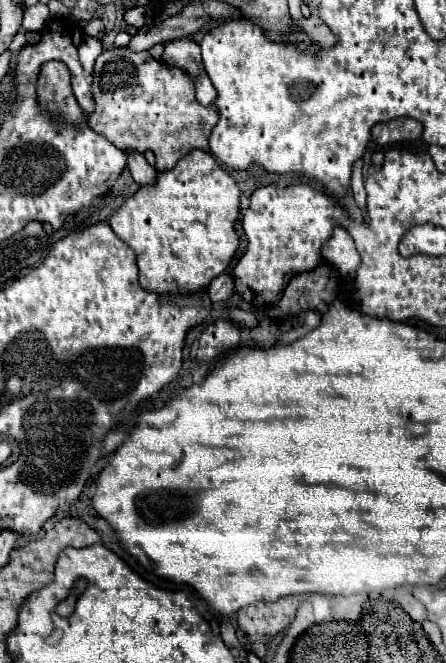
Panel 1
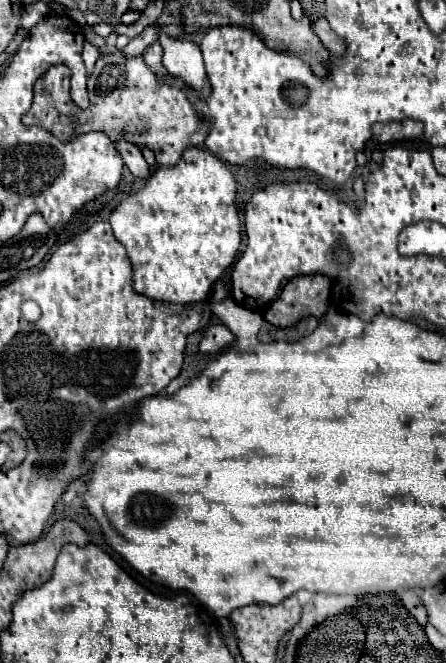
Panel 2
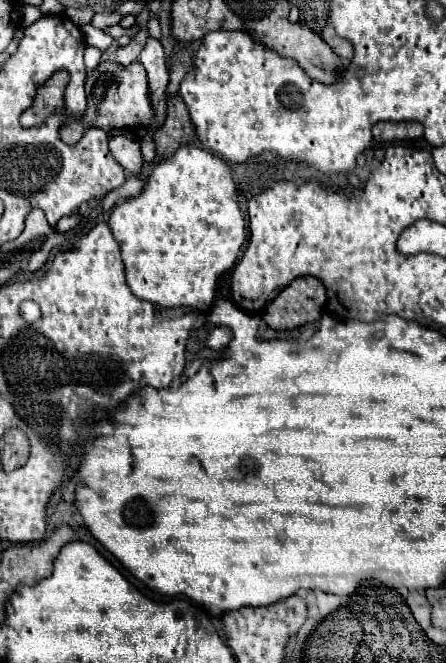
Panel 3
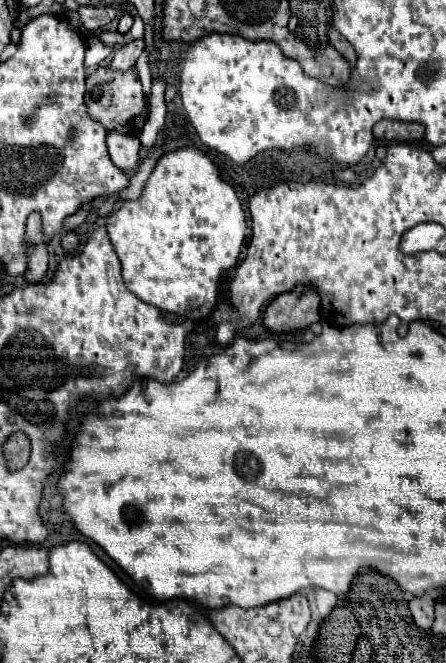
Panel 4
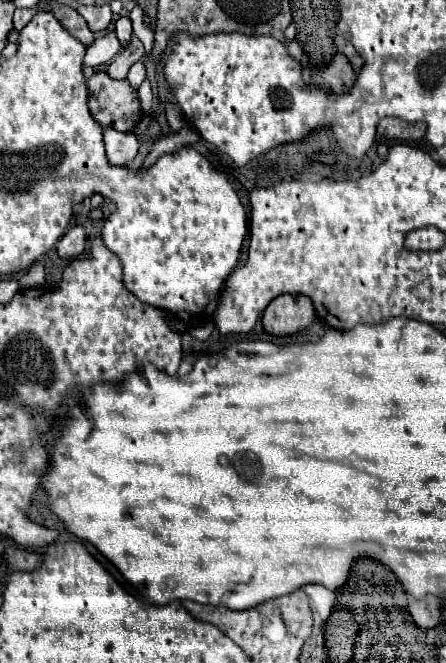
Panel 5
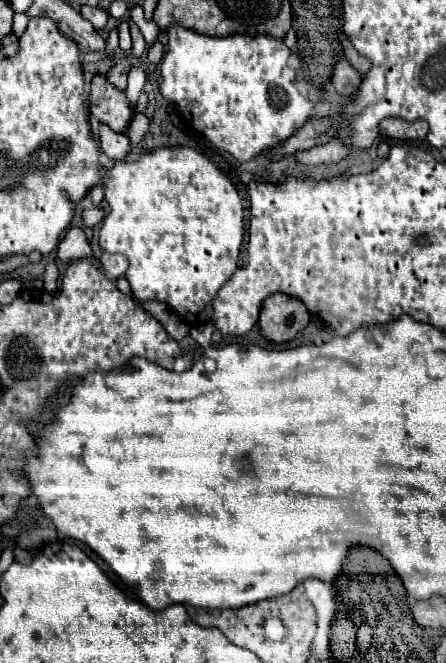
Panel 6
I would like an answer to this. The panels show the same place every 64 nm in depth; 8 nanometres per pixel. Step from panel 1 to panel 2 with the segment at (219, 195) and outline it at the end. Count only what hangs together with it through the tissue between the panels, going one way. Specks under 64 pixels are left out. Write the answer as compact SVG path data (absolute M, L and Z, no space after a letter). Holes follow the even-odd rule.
M188 148L184 150L178 164L168 167L158 166L142 190L126 196L112 210L110 224L116 240L124 244L124 248L130 254L128 258L132 262L134 292L152 300L174 302L174 304L206 302L212 294L214 282L234 262L242 242L242 226L234 192L236 192L234 174L220 158L216 158L204 148Z

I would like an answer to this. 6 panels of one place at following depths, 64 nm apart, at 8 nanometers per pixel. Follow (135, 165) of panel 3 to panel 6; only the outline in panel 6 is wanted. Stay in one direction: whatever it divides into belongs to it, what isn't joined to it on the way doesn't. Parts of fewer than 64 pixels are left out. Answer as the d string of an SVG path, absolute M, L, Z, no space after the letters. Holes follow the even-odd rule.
M98 124L98 140L100 140L102 152L110 160L124 160L132 152L128 138L120 132L112 132L112 128L108 128L106 124Z

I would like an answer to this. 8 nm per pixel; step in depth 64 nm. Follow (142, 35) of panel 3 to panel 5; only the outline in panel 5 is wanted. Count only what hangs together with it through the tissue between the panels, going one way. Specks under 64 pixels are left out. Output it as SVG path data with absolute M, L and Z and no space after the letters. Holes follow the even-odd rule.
M132 36L130 46L124 48L120 54L116 54L112 58L112 62L110 62L106 72L110 74L110 78L126 78L130 66L134 62L138 62L142 56L144 56L144 46L142 46L142 42L136 36Z

